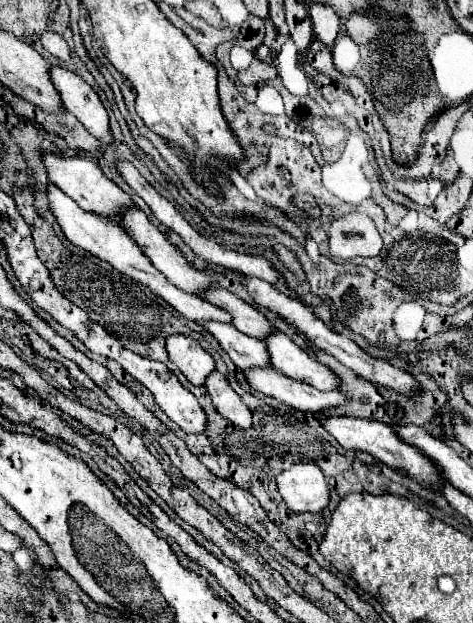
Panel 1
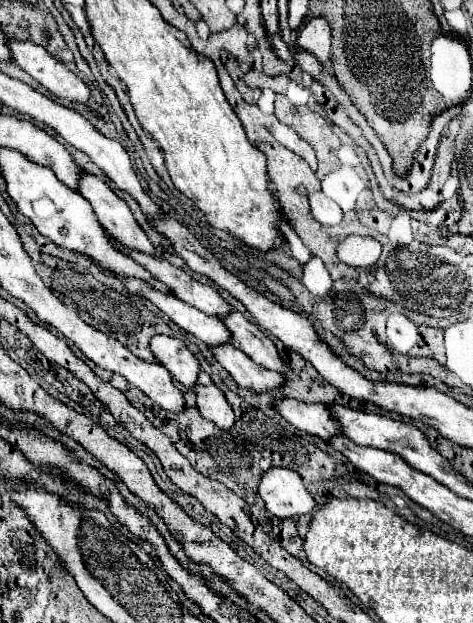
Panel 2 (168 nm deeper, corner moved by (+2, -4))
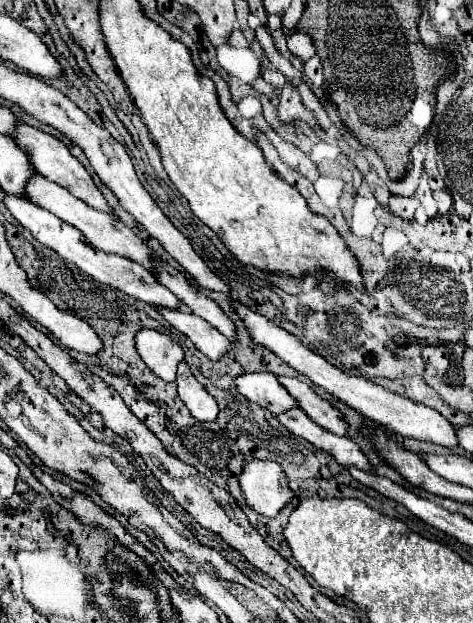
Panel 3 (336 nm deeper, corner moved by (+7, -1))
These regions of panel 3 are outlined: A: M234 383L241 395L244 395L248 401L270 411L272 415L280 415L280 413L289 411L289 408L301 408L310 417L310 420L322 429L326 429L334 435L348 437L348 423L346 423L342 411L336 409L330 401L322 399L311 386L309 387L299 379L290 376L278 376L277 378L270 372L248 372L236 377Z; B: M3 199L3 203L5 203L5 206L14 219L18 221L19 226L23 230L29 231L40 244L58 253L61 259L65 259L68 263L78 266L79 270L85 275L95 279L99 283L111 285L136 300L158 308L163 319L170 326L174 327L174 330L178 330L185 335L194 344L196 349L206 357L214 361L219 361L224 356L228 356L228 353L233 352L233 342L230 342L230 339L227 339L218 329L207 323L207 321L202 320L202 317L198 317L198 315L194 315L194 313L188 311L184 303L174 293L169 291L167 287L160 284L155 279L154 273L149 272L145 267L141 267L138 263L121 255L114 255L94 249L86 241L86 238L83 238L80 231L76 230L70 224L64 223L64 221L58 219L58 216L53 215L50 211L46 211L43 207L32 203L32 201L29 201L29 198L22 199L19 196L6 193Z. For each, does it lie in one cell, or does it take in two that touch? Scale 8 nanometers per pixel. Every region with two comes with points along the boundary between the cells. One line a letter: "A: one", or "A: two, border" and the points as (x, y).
A: two, border (277, 378), (288, 393), (299, 407)
B: two, border (158, 308), (167, 307), (170, 310), (187, 311)

